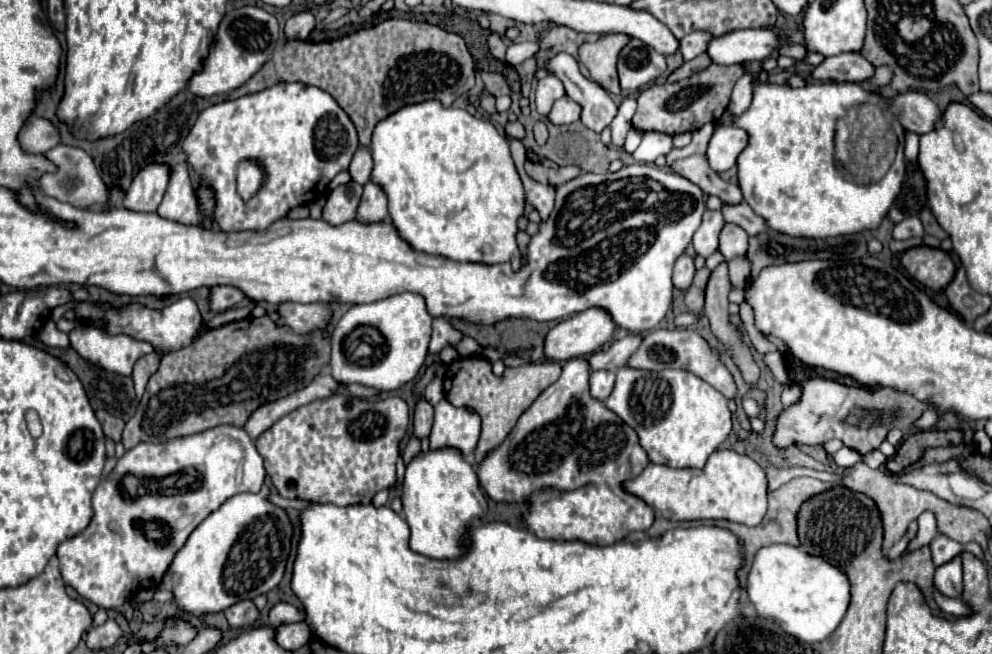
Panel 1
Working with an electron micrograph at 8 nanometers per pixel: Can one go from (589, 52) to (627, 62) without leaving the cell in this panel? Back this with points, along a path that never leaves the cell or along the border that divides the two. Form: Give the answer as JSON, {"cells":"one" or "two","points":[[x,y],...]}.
{"cells":"two","points":[[623,94],[621,92],[619,77],[617,74],[617,60],[620,51],[624,48],[624,45],[628,44],[628,41],[630,41],[631,38]]}

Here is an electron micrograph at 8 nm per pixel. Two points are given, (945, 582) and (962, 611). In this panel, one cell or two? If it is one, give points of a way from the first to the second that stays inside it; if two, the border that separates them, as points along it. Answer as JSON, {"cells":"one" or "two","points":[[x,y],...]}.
{"cells":"two","points":[[934,587],[942,595],[944,595],[944,597],[962,598]]}

